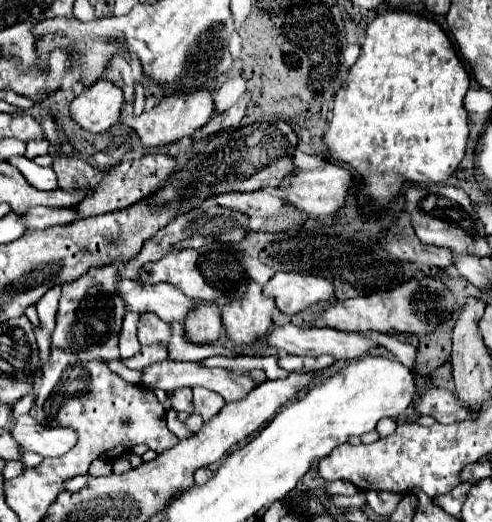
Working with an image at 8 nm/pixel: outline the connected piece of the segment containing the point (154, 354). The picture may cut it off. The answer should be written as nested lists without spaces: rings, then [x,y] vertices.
[[[156,343],[156,345],[150,345],[150,347],[142,347],[138,351],[138,355],[134,355],[132,359],[122,359],[122,361],[130,369],[142,369],[150,363],[158,363],[158,361],[164,361],[164,359],[168,359],[168,347],[160,347]]]

